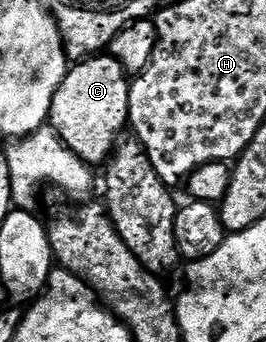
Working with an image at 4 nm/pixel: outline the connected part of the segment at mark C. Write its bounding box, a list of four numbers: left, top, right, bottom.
[48,54,129,165]

